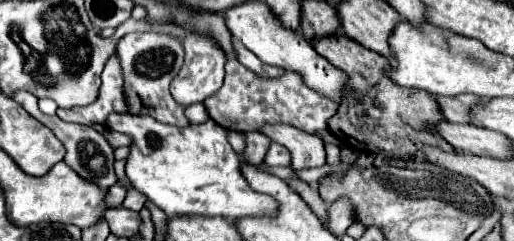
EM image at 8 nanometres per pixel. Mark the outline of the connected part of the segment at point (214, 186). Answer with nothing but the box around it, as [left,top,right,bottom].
[107,113,277,221]

